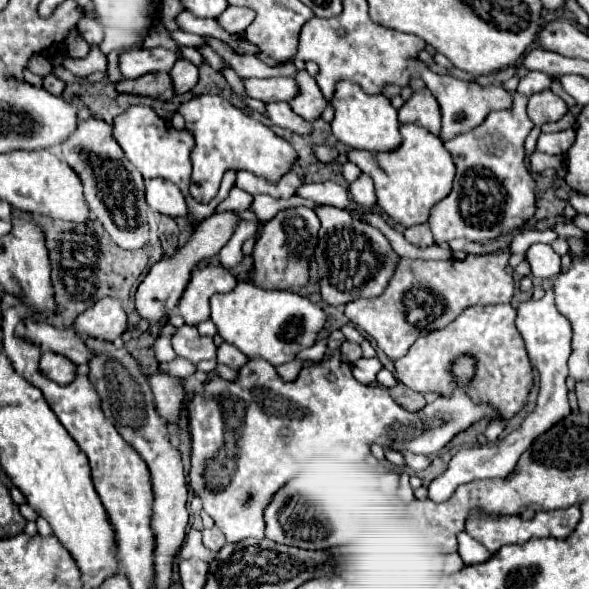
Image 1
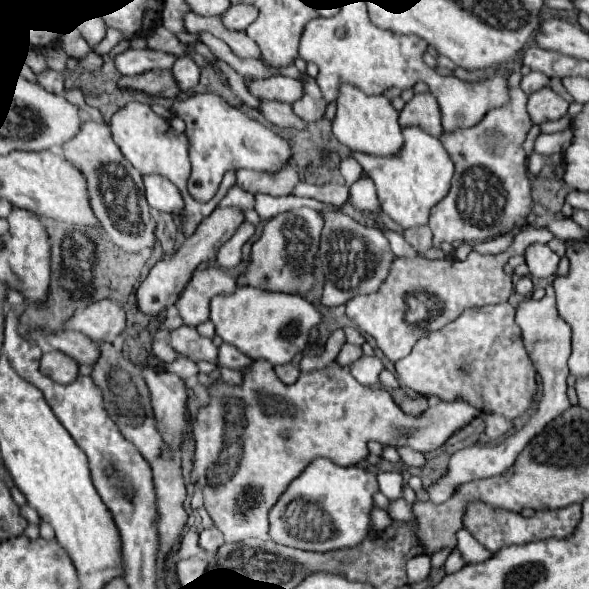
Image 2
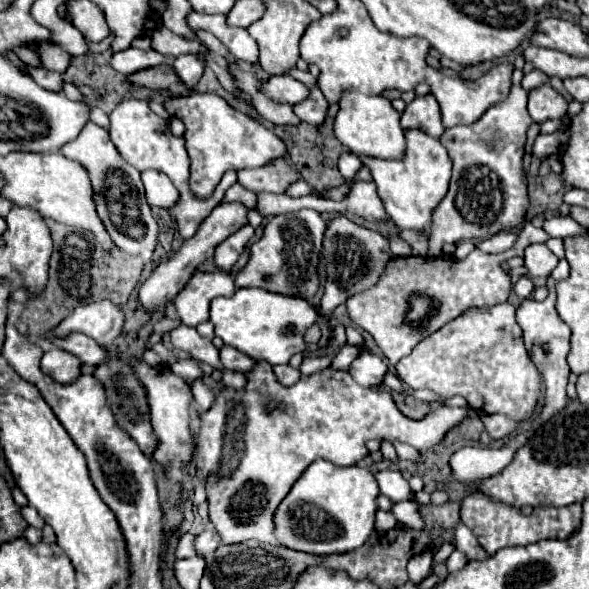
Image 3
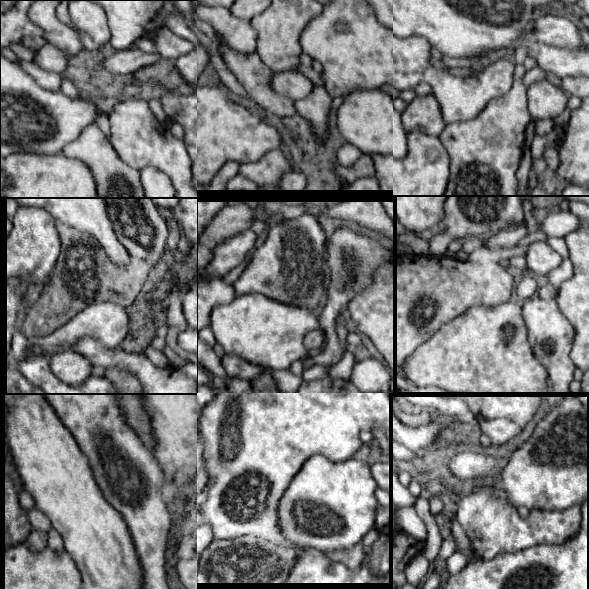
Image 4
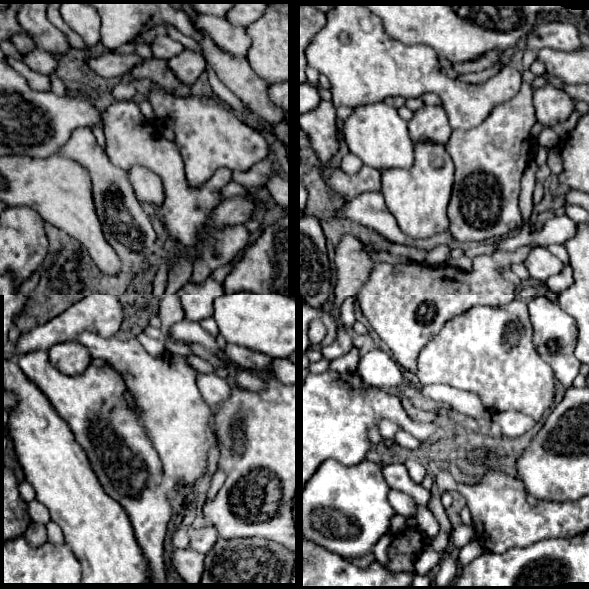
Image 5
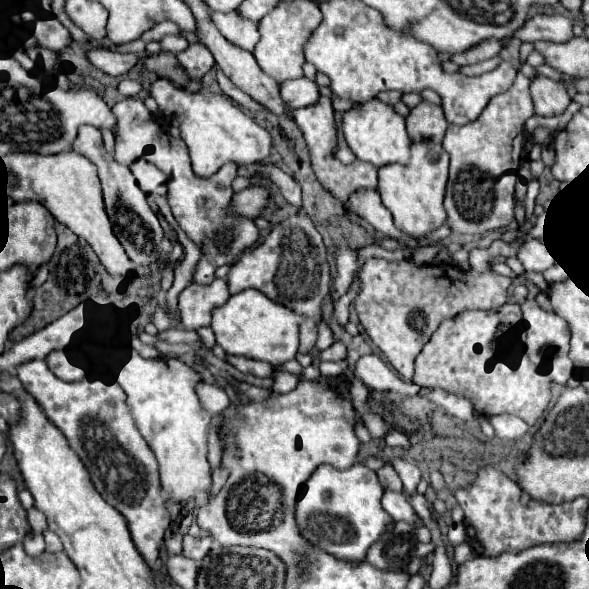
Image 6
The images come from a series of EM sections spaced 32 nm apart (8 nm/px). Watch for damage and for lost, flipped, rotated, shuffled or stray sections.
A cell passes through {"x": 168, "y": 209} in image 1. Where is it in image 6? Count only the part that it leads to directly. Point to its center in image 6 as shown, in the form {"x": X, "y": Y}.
{"x": 152, "y": 181}

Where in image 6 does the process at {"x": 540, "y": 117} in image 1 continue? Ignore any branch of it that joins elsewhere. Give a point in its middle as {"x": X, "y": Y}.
{"x": 551, "y": 98}

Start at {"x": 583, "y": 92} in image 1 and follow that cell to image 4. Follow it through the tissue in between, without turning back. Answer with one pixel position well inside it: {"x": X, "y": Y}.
{"x": 583, "y": 87}

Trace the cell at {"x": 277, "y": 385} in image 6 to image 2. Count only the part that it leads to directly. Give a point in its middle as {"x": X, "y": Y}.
{"x": 288, "y": 374}

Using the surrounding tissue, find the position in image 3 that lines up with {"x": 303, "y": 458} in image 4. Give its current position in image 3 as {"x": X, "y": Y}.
{"x": 307, "y": 464}

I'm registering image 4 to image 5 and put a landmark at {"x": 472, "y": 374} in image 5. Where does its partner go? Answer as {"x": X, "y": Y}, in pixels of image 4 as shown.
{"x": 468, "y": 375}

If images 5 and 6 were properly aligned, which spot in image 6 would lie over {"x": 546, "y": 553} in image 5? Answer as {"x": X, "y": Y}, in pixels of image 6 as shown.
{"x": 538, "y": 556}

